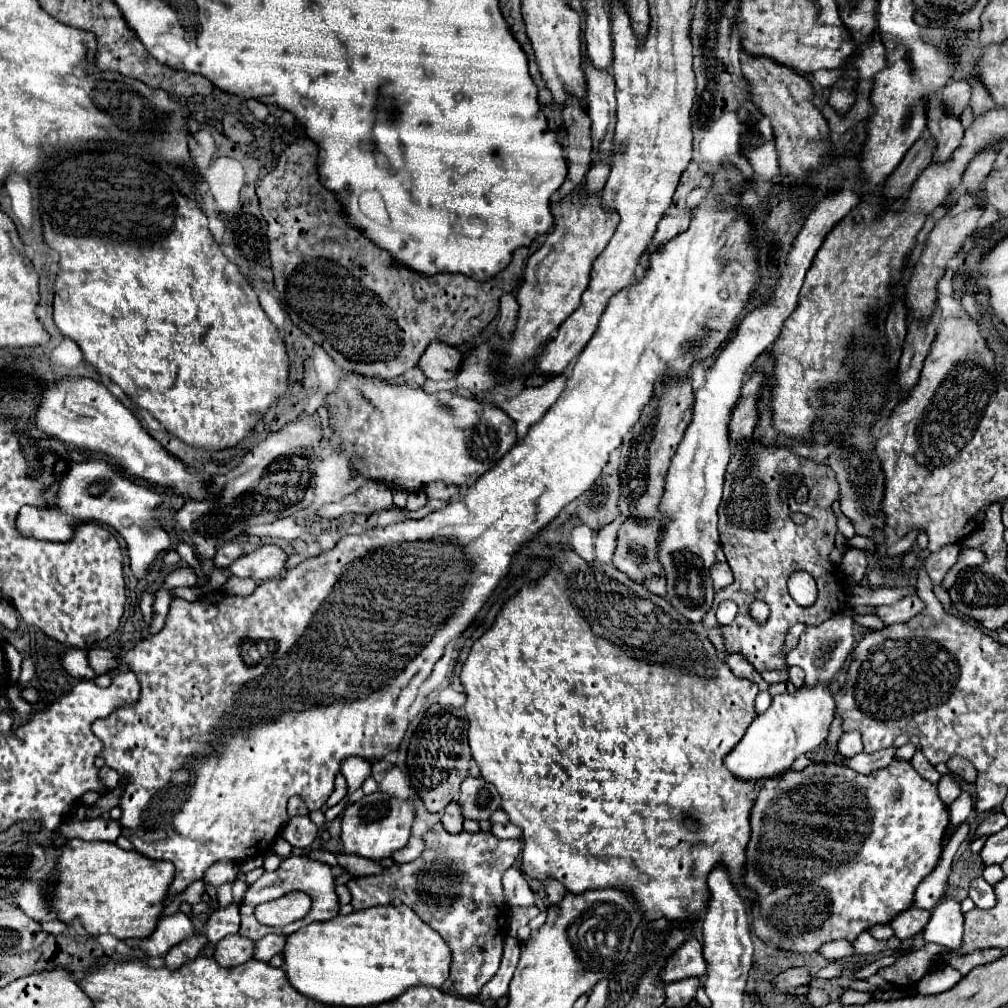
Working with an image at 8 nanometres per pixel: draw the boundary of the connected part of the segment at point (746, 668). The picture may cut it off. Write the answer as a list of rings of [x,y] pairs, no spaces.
[[[730,653],[730,655],[726,655],[724,661],[728,663],[728,667],[732,669],[732,673],[734,673],[736,677],[748,679],[750,683],[758,685],[760,691],[766,691],[766,689],[768,689],[768,683],[766,683],[766,681],[762,679],[762,675],[754,669],[754,665],[748,663],[748,659],[746,659],[742,653]]]

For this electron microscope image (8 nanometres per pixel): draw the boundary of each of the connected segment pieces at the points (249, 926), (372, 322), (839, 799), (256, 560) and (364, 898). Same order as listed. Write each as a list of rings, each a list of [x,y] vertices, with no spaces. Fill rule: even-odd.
[[[290,855],[290,857],[282,859],[282,863],[280,863],[280,867],[276,871],[270,871],[270,873],[266,871],[254,885],[248,887],[248,891],[244,895],[244,901],[240,905],[240,917],[242,917],[240,935],[248,937],[252,941],[256,941],[256,939],[260,939],[260,937],[264,937],[268,933],[290,935],[290,933],[298,931],[300,927],[306,927],[306,925],[310,925],[314,921],[328,921],[328,919],[336,917],[338,909],[340,909],[340,905],[338,905],[338,897],[334,893],[334,877],[332,877],[330,867],[326,863],[322,863],[322,861],[314,861],[314,859],[306,857],[306,855],[302,855],[302,857]],[[288,891],[304,891],[304,893],[308,893],[312,897],[312,909],[310,909],[310,913],[306,917],[302,917],[300,921],[294,921],[292,925],[286,925],[286,927],[268,927],[268,925],[258,923],[256,917],[254,917],[256,905],[264,903],[264,901],[270,901],[270,899],[276,899],[276,897],[282,897]]]
[[[304,139],[286,147],[280,155],[268,181],[260,181],[256,187],[260,199],[260,211],[268,223],[268,249],[272,271],[276,283],[284,281],[286,293],[280,293],[280,301],[288,311],[294,325],[298,325],[306,335],[310,335],[326,353],[346,371],[354,371],[368,379],[394,379],[416,367],[420,355],[432,341],[442,341],[446,345],[462,345],[474,339],[496,315],[498,301],[504,293],[516,291],[524,273],[524,261],[528,257],[528,247],[514,251],[510,265],[490,279],[488,283],[474,281],[462,275],[422,275],[402,263],[398,263],[386,249],[374,245],[360,229],[348,223],[344,205],[340,205],[336,193],[322,187],[316,169],[318,147],[304,147]]]
[[[892,761],[890,767],[886,769],[880,769],[876,773],[870,773],[870,775],[858,775],[858,773],[852,773],[852,769],[844,769],[844,767],[838,767],[838,765],[810,765],[806,771],[790,771],[786,773],[784,777],[776,777],[776,781],[766,781],[764,787],[760,789],[758,793],[758,799],[752,807],[752,815],[750,815],[750,825],[752,825],[752,835],[750,835],[750,841],[748,841],[748,847],[746,847],[746,871],[742,875],[742,881],[744,885],[754,891],[754,899],[748,903],[750,905],[750,915],[752,915],[752,933],[766,945],[774,945],[776,949],[780,951],[788,951],[788,953],[798,953],[798,955],[806,955],[806,953],[814,953],[818,951],[824,943],[830,943],[830,941],[836,941],[836,939],[846,939],[846,941],[854,941],[862,931],[870,929],[872,925],[876,923],[890,923],[896,915],[900,915],[902,911],[910,909],[912,903],[914,903],[914,891],[916,887],[920,885],[920,881],[932,873],[932,869],[938,865],[940,861],[940,853],[942,853],[942,839],[946,835],[946,827],[950,823],[950,813],[948,813],[948,807],[940,801],[938,797],[938,791],[936,791],[936,785],[930,783],[928,779],[920,777],[912,765],[908,761]],[[806,885],[804,891],[810,889],[810,895],[818,895],[814,901],[810,901],[808,905],[802,905],[802,915],[798,919],[786,915],[786,917],[778,917],[778,909],[782,905],[790,905],[790,901],[796,901],[798,897],[802,897],[802,893],[796,893],[798,889],[802,889]],[[778,891],[786,891],[784,895],[778,895],[776,899],[780,899],[776,903],[776,907],[772,909],[772,915],[766,919],[762,913],[766,913],[766,905],[764,901],[774,897],[774,893]]]
[[[264,545],[248,555],[238,557],[230,563],[230,577],[250,577],[254,581],[266,581],[278,577],[286,563],[286,553],[276,545]]]
[[[436,823],[426,833],[424,839],[426,839],[426,849],[418,859],[414,859],[410,863],[396,863],[396,865],[388,867],[382,875],[376,875],[376,877],[350,879],[348,881],[348,889],[352,893],[350,905],[354,909],[362,909],[362,907],[372,907],[372,905],[392,903],[394,897],[400,897],[404,901],[404,905],[414,909],[448,943],[450,951],[452,951],[450,977],[454,981],[456,993],[460,997],[476,997],[482,991],[482,987],[496,975],[496,971],[500,967],[502,945],[506,939],[504,937],[504,923],[500,923],[500,921],[508,921],[508,907],[506,907],[504,895],[502,895],[502,875],[520,857],[520,839],[496,839],[496,837],[492,837],[492,833],[484,833],[484,831],[478,831],[478,833],[462,831],[452,837],[446,833],[446,829],[440,823]],[[422,877],[428,877],[428,895],[420,887]],[[444,877],[458,877],[460,895],[450,897]]]

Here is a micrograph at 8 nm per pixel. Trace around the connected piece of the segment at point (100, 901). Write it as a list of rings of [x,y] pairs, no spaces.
[[[72,839],[60,851],[52,881],[46,889],[48,905],[56,911],[56,919],[62,923],[78,921],[90,935],[110,933],[116,939],[148,937],[160,919],[164,907],[164,893],[174,877],[174,865],[168,861],[154,861],[138,851],[124,851],[110,841],[82,841]]]

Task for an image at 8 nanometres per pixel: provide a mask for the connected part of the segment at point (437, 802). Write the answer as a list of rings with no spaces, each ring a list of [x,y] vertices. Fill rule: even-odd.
[[[430,705],[416,721],[410,723],[404,741],[398,747],[396,767],[400,767],[410,779],[412,789],[418,793],[428,811],[436,813],[458,797],[460,783],[468,777],[470,769],[468,747],[468,719],[462,709]]]

